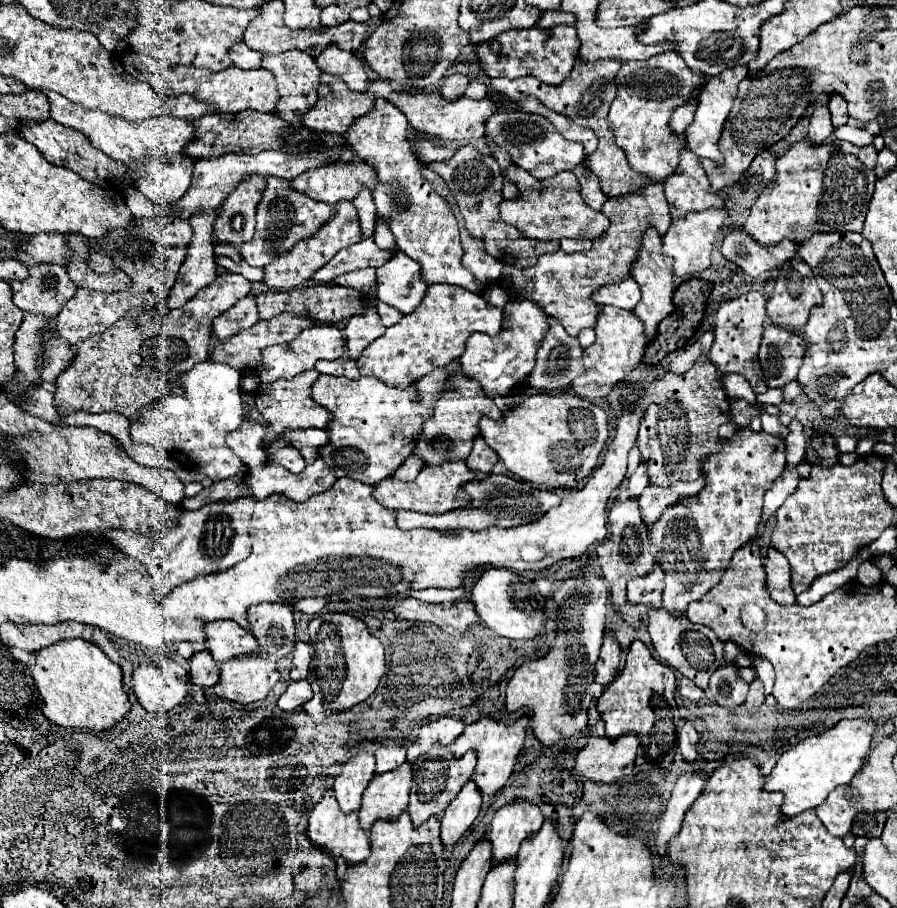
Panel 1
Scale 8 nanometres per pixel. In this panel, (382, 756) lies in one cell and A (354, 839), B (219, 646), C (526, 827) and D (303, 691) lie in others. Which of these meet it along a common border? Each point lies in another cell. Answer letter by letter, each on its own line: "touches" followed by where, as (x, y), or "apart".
A: apart
B: apart
C: apart
D: apart

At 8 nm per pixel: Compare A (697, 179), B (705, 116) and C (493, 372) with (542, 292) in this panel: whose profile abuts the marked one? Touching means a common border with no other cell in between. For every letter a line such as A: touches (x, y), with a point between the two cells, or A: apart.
A: touches (667, 203)
B: apart
C: touches (532, 301)

